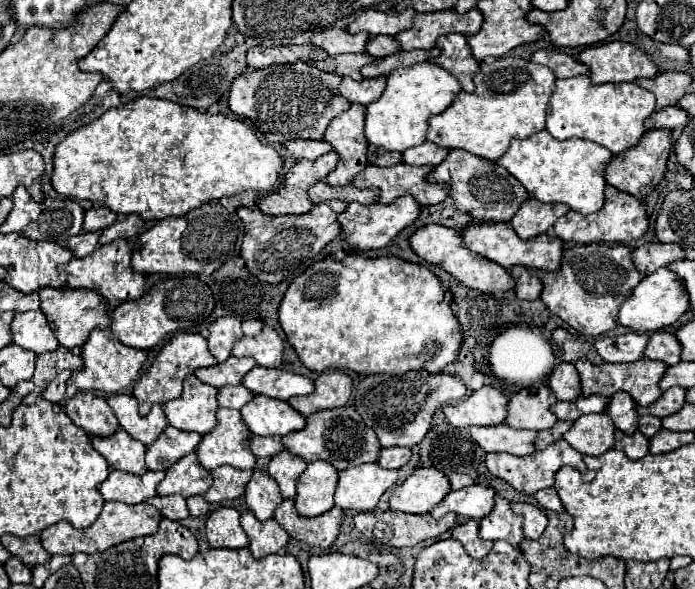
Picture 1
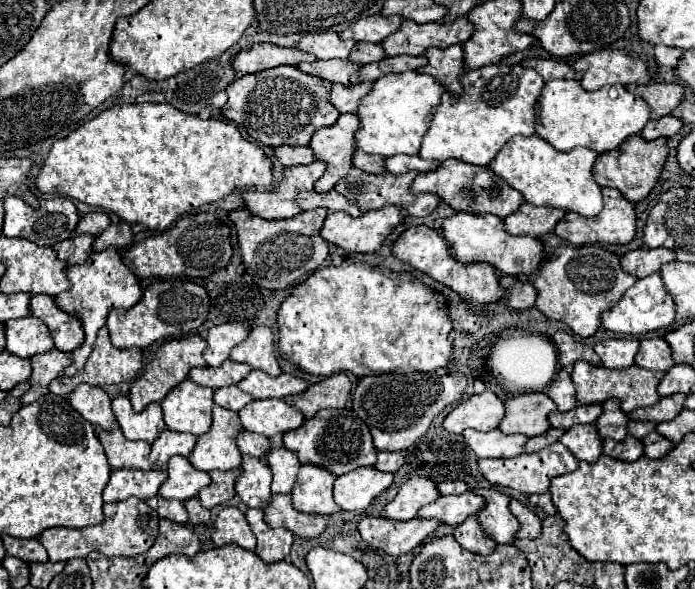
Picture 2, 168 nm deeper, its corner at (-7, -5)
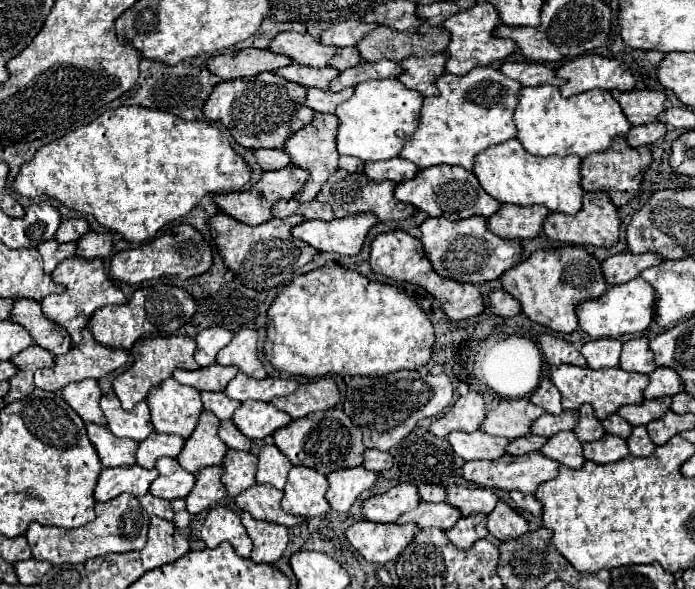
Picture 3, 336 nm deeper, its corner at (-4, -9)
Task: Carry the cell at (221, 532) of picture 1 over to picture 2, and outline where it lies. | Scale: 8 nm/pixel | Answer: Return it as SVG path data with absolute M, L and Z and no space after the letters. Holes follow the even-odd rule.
M233 506L223 508L219 516L215 518L213 528L211 528L211 540L215 542L215 546L237 544L245 550L255 550L255 542L257 542L249 522Z

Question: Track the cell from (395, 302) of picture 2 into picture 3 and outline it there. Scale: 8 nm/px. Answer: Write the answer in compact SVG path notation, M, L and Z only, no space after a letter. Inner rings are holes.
M338 264L310 270L296 276L274 298L268 308L268 328L264 342L266 360L282 374L290 376L384 376L396 370L416 370L432 356L434 328L426 312L392 284L368 280L366 276Z

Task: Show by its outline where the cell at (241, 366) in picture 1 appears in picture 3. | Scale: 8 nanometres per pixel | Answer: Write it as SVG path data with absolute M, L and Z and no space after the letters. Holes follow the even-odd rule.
M210 364L208 368L198 368L198 370L174 370L174 378L184 384L192 386L196 390L210 390L210 392L222 392L226 384L238 374L236 366L222 366L222 364Z

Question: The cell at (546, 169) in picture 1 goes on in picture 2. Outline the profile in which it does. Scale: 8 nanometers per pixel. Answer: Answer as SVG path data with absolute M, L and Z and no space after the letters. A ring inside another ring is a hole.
M513 136L503 150L491 160L489 168L505 178L515 190L519 190L527 202L535 206L551 206L577 212L585 218L593 218L603 208L601 186L593 178L593 164L597 152L589 148L573 148L569 152L555 150L539 136Z

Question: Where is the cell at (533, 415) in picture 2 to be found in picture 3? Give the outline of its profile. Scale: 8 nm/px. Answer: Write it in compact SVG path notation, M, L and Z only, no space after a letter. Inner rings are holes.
M528 398L500 400L496 408L486 412L480 430L492 436L504 436L508 440L522 438L530 432L530 424L542 414L544 410L534 406Z

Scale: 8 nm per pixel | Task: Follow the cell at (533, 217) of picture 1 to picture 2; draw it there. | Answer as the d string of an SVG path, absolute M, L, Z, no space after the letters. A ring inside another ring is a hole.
M523 202L519 210L505 218L505 230L511 234L525 234L525 236L543 236L555 228L559 218L563 218L563 210L559 208L547 208L547 206L535 206L529 202Z

